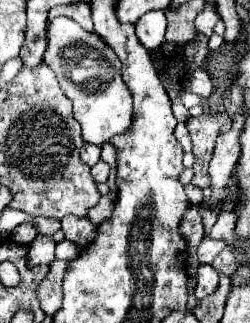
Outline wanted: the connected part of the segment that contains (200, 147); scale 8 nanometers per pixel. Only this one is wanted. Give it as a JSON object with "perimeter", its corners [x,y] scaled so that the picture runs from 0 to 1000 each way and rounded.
{"perimeter":[[[812,347],[788,365],[756,365],[748,372],[748,402],[764,415],[772,433],[772,483],[780,483],[780,545],[764,557],[764,570],[780,570],[788,582],[836,582],[844,551],[828,545],[828,520],[852,483],[852,446],[868,415],[924,378],[924,365],[908,359],[908,347]]]}

